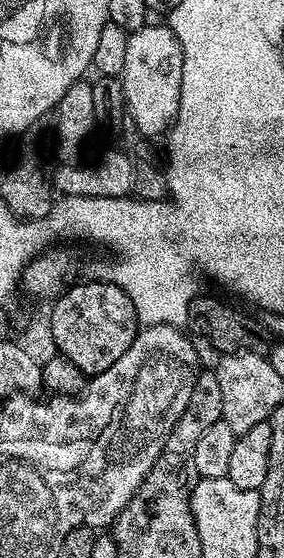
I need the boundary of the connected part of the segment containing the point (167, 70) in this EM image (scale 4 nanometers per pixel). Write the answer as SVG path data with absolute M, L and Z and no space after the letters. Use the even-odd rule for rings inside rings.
M146 25L130 34L127 57L120 76L128 118L145 135L164 136L173 126L179 109L179 93L183 81L183 49L181 42L167 25Z

